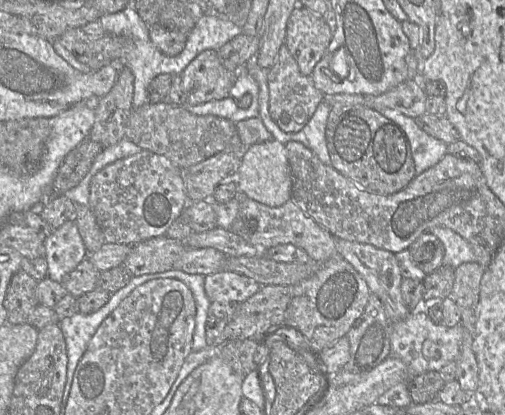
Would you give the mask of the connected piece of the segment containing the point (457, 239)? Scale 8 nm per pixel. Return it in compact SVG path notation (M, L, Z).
M434 227L426 233L435 235L444 246L442 265L457 268L463 263L477 261L471 245L458 233L446 227Z

